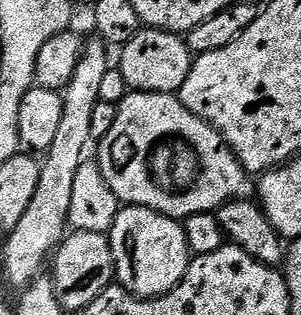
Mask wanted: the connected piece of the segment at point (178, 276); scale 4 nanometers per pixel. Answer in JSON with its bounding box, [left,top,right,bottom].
[110,205,190,298]

